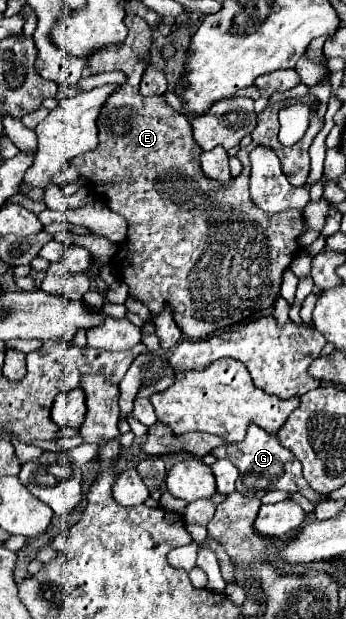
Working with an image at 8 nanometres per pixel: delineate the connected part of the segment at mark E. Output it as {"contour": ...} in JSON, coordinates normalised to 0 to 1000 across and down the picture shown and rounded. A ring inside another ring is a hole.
{"contour":[[[367,26],[373,55],[350,74],[309,74],[303,81],[275,84],[257,94],[263,116],[315,116],[355,113],[367,120],[367,136],[355,136],[298,171],[280,204],[286,204],[286,236],[269,246],[246,246],[211,255],[223,278],[257,288],[269,310],[303,317],[303,326],[321,339],[361,349],[373,372],[361,391],[344,394],[321,430],[344,443],[344,449],[373,462],[373,475],[408,485],[442,511],[454,511],[477,491],[500,498],[506,520],[546,546],[592,546],[610,536],[685,523],[725,507],[772,501],[806,481],[812,443],[835,433],[841,420],[858,414],[864,397],[858,384],[887,372],[873,339],[824,339],[803,347],[777,349],[749,339],[720,317],[720,246],[743,236],[777,236],[803,247],[812,271],[847,300],[876,300],[893,284],[893,236],[916,213],[934,207],[934,194],[916,184],[899,187],[899,204],[870,223],[870,229],[847,236],[818,236],[801,226],[806,194],[801,181],[829,165],[801,165],[772,171],[743,187],[743,204],[725,213],[731,229],[691,242],[691,258],[702,265],[702,278],[691,288],[673,288],[656,300],[627,300],[616,291],[587,284],[581,275],[581,239],[558,226],[552,200],[535,184],[500,178],[471,155],[408,155],[402,132],[419,113],[419,103],[402,94],[431,90],[436,78],[436,42],[402,26]]]}

